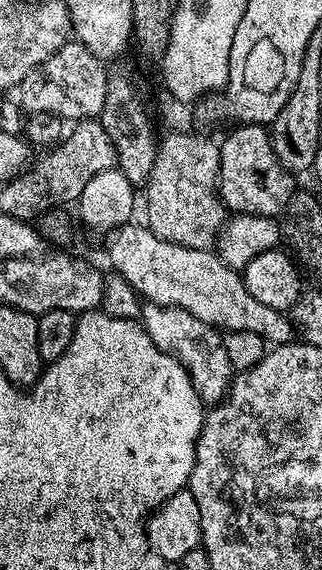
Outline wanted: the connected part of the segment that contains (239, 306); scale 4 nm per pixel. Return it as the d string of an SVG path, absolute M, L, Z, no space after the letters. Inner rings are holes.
M129 221L122 227L114 229L109 236L109 239L111 238L110 263L114 266L111 268L120 277L124 277L124 281L128 281L128 285L132 285L132 289L137 291L145 302L187 310L188 313L192 313L193 317L198 317L208 326L221 329L223 332L256 333L270 345L288 343L295 338L296 327L291 316L276 309L268 309L268 305L256 301L256 297L252 297L252 293L248 293L241 274L231 269L213 250L201 251L184 245L176 245L172 241L164 241L160 237L156 237L156 233L152 233L149 227L145 225L137 227L135 223Z

